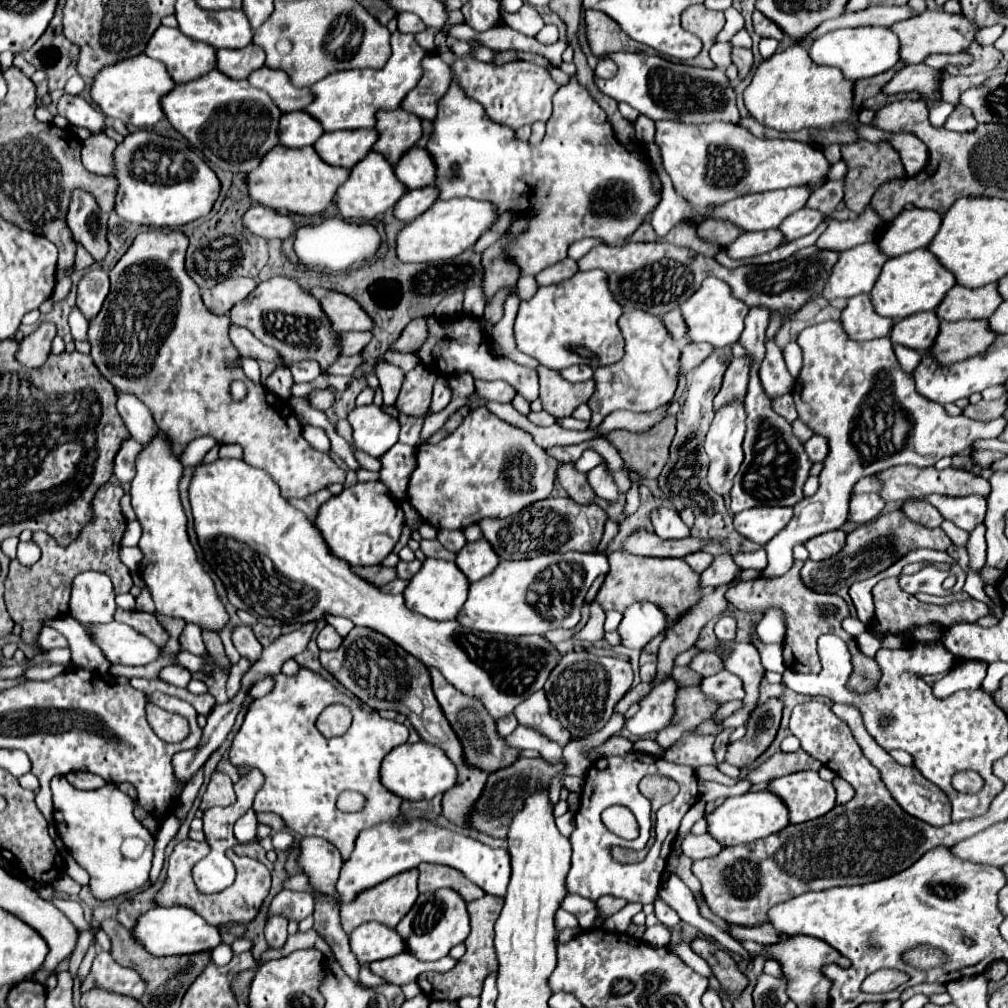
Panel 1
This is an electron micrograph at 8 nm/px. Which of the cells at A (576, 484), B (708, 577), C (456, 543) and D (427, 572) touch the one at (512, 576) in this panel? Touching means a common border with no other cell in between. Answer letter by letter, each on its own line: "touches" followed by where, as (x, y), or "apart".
A: apart
B: apart
C: apart
D: touches (464, 602)

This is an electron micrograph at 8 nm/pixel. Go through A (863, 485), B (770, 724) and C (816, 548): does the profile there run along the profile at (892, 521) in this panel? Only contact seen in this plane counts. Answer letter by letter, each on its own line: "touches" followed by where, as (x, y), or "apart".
A: apart
B: apart
C: touches (831, 555)

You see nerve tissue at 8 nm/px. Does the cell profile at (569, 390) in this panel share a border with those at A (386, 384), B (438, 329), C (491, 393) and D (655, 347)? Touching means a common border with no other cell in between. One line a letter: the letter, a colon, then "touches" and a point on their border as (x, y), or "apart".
A: apart
B: touches (537, 382)
C: apart
D: touches (593, 391)

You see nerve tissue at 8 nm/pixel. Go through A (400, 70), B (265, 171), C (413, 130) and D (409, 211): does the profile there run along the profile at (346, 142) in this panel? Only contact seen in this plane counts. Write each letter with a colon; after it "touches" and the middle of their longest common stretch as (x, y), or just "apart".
A: touches (348, 130)
B: touches (325, 161)
C: touches (376, 138)
D: apart

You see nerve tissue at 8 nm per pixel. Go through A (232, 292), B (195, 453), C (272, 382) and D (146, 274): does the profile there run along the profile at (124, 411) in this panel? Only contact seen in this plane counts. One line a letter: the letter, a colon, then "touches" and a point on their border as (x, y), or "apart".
A: apart
B: apart
C: apart
D: touches (143, 402)

